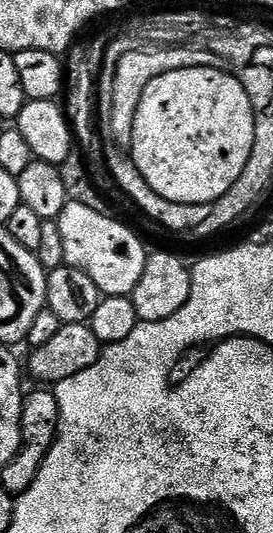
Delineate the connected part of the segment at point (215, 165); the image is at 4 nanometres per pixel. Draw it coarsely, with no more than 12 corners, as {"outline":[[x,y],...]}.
{"outline":[[221,67],[147,83],[131,156],[163,199],[211,205],[255,115]]}

